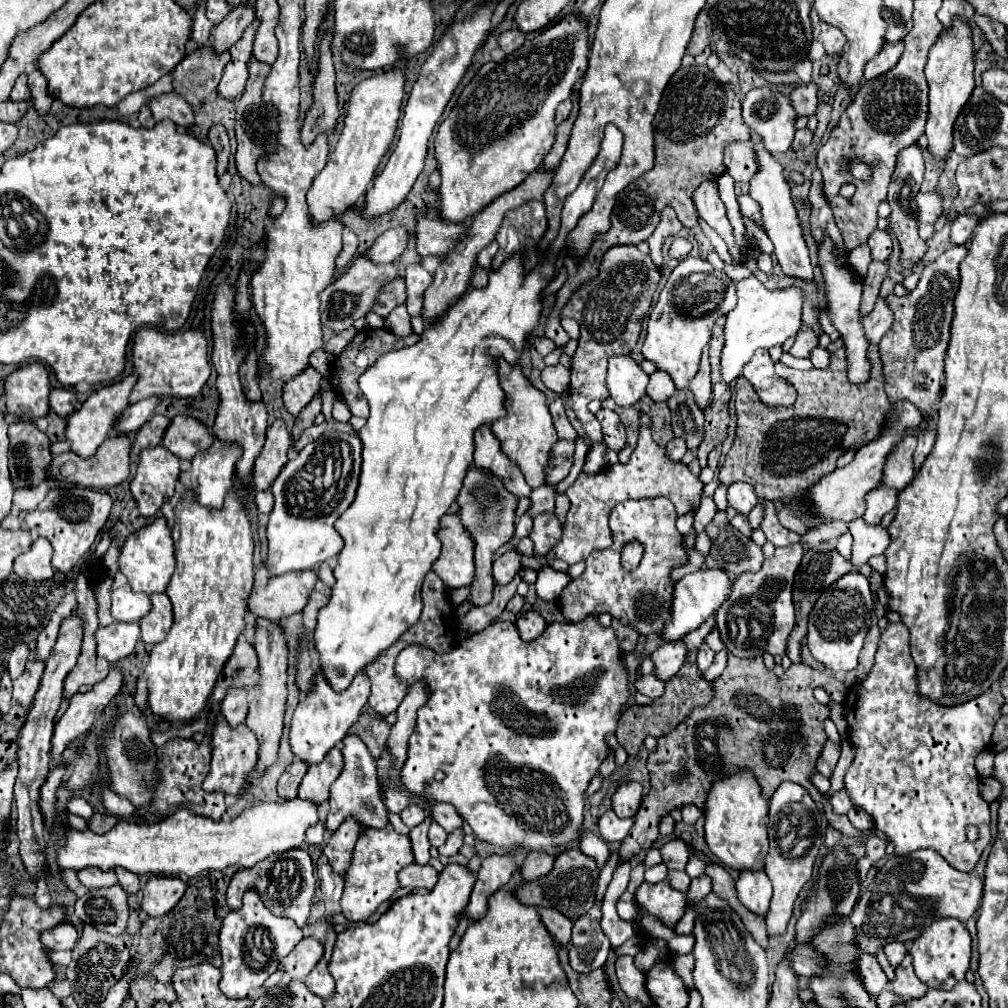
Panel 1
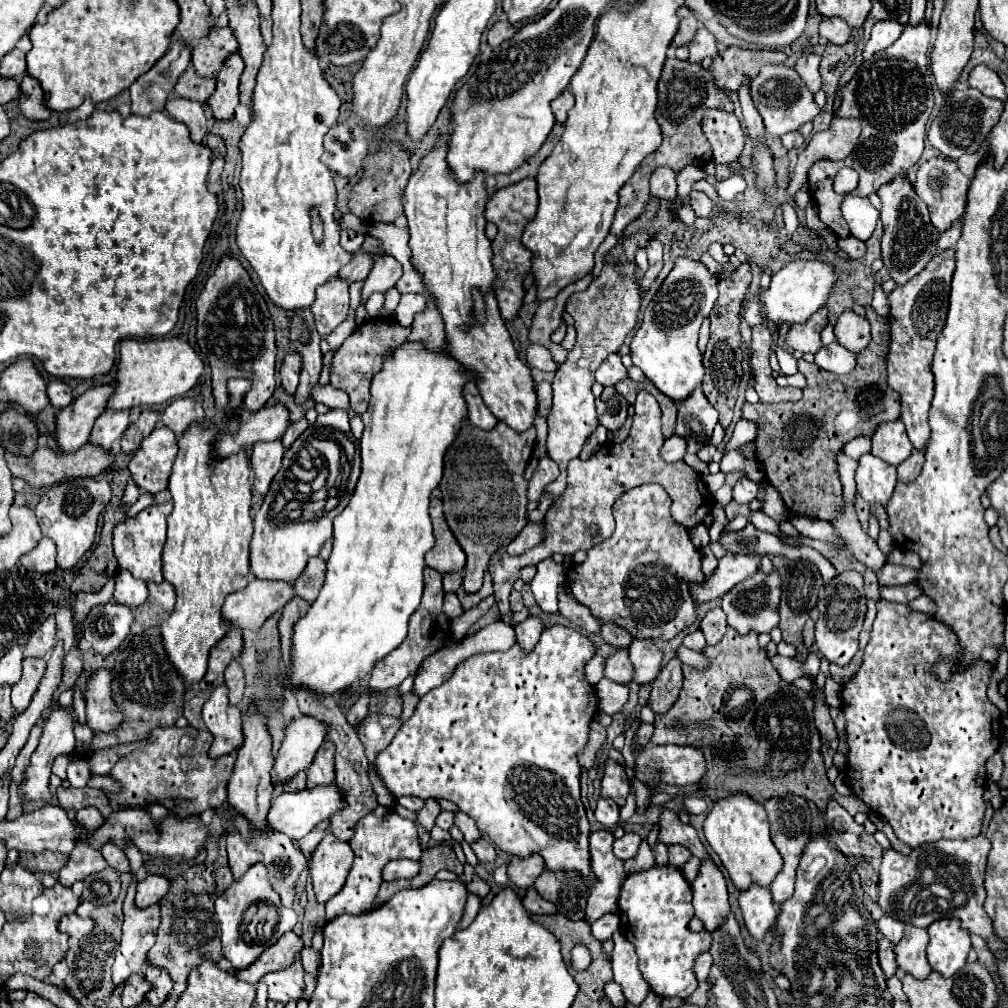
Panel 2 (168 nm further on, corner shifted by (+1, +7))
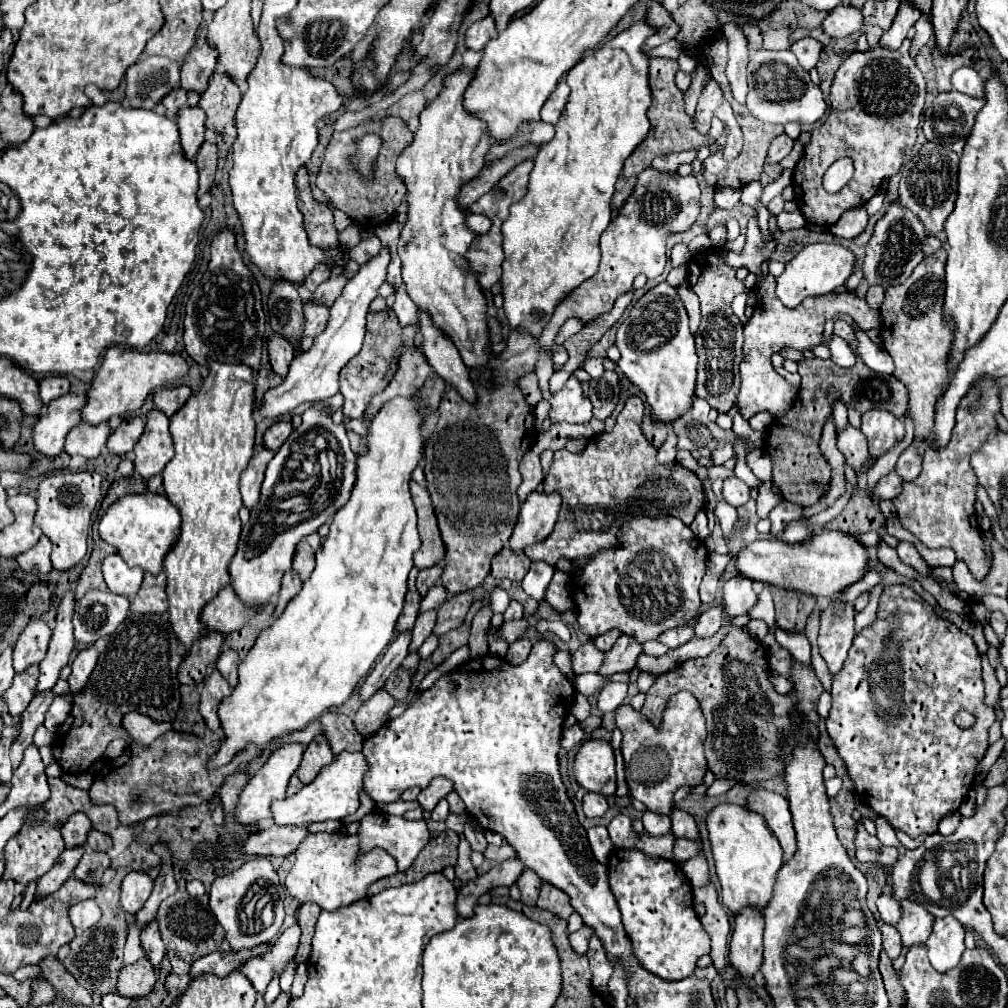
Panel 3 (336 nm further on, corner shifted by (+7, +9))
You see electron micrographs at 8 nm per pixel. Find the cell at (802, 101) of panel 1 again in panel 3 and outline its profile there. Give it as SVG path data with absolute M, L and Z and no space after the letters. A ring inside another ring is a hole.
M802 38L802 40L798 40L796 44L792 44L790 50L792 50L794 56L798 58L800 66L806 68L806 72L810 72L810 70L816 66L816 62L818 62L822 44L816 42L814 38Z

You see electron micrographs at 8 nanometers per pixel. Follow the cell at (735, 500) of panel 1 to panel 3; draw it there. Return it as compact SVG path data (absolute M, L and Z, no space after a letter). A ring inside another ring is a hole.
M736 476L726 478L724 480L724 488L722 488L724 498L732 504L732 506L744 506L750 500L750 486L746 486L742 480L738 480Z

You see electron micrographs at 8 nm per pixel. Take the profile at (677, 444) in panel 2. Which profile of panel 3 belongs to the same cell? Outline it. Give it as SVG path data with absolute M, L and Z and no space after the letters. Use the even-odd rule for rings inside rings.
M670 432L666 442L658 448L658 462L666 464L666 462L674 462L674 460L676 460L676 436L674 436L674 432Z

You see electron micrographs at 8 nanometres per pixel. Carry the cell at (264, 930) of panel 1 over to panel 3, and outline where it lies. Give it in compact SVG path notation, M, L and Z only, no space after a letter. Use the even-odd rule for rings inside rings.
M254 858L244 862L238 870L220 876L210 888L210 910L226 932L226 940L234 952L254 948L278 936L284 920L284 886L268 858Z

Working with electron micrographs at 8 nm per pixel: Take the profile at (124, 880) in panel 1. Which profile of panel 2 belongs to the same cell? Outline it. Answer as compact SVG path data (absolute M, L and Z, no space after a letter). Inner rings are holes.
M112 842L104 844L104 846L100 848L100 852L102 852L104 860L108 862L108 866L112 866L114 870L118 870L118 872L128 872L128 870L130 870L130 864L128 864L126 854L124 854L118 846L112 846Z

